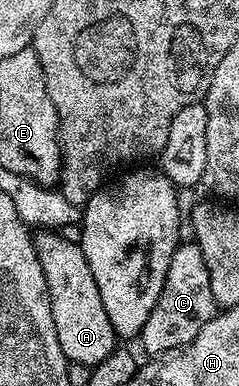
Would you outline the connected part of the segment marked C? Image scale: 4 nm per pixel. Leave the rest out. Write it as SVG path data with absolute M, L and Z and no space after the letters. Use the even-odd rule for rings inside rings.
M194 243L176 245L173 259L169 259L169 271L165 275L161 295L153 311L149 311L149 319L145 319L141 334L144 351L147 355L173 351L197 339L197 331L214 319L216 312L213 286L209 283L209 267L205 267L205 255L201 255L201 247Z

